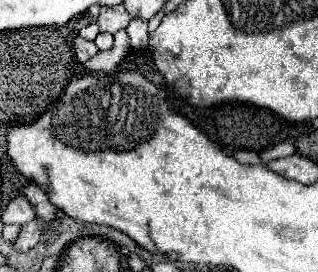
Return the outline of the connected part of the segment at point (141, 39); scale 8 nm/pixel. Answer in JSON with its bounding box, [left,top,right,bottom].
[127,19,149,49]

